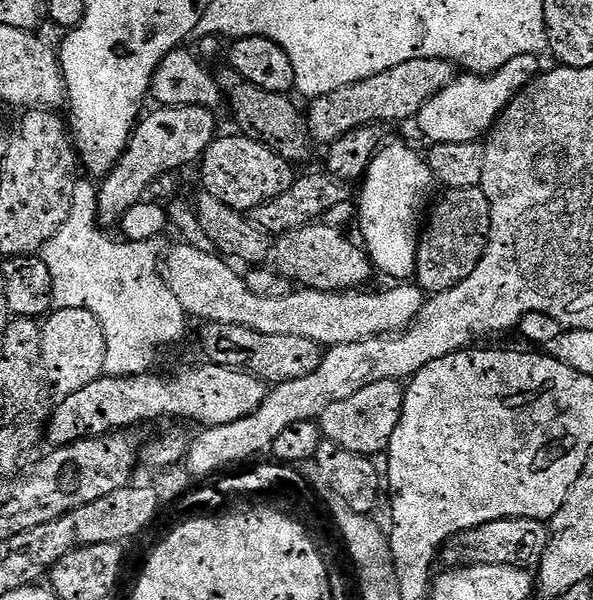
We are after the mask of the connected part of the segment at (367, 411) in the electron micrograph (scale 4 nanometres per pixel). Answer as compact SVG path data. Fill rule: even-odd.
M382 381L357 391L357 395L349 395L349 399L341 399L341 403L329 403L329 407L325 407L317 419L319 431L326 440L337 443L345 451L374 458L375 453L382 454L386 450L387 444L393 439L393 431L397 431L404 392L400 382Z

